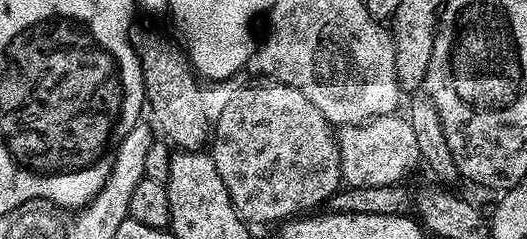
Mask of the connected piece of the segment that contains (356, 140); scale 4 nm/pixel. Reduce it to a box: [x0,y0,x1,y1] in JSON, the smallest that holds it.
[336,115,421,187]

